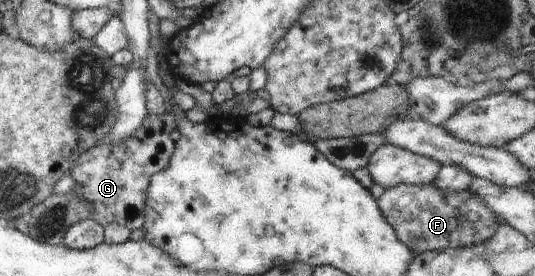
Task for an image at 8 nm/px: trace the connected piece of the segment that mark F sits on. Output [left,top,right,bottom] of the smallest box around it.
[376,183,501,254]

